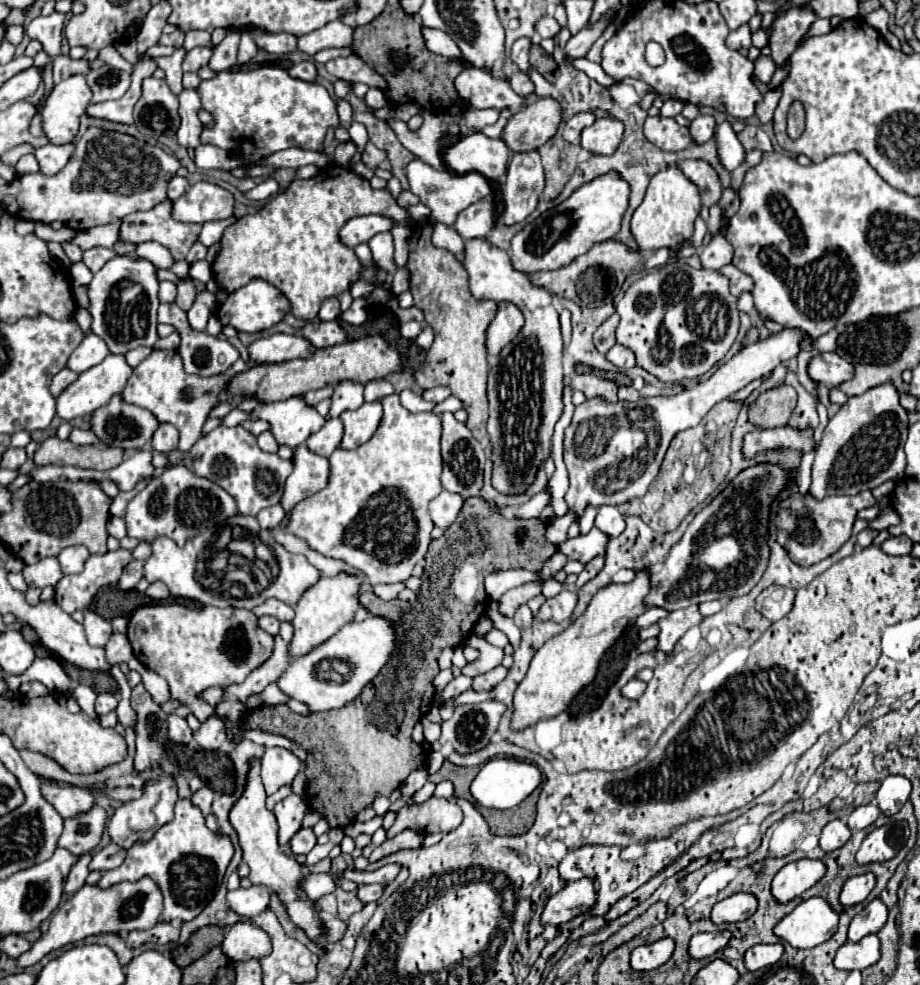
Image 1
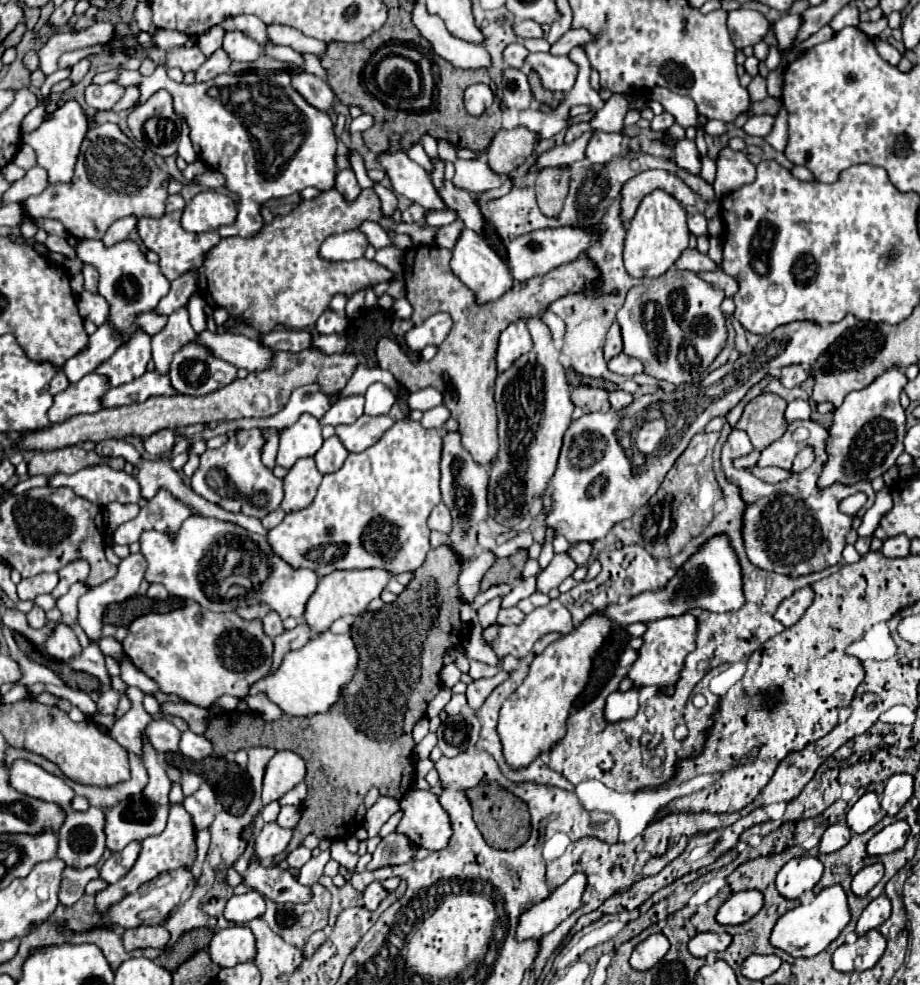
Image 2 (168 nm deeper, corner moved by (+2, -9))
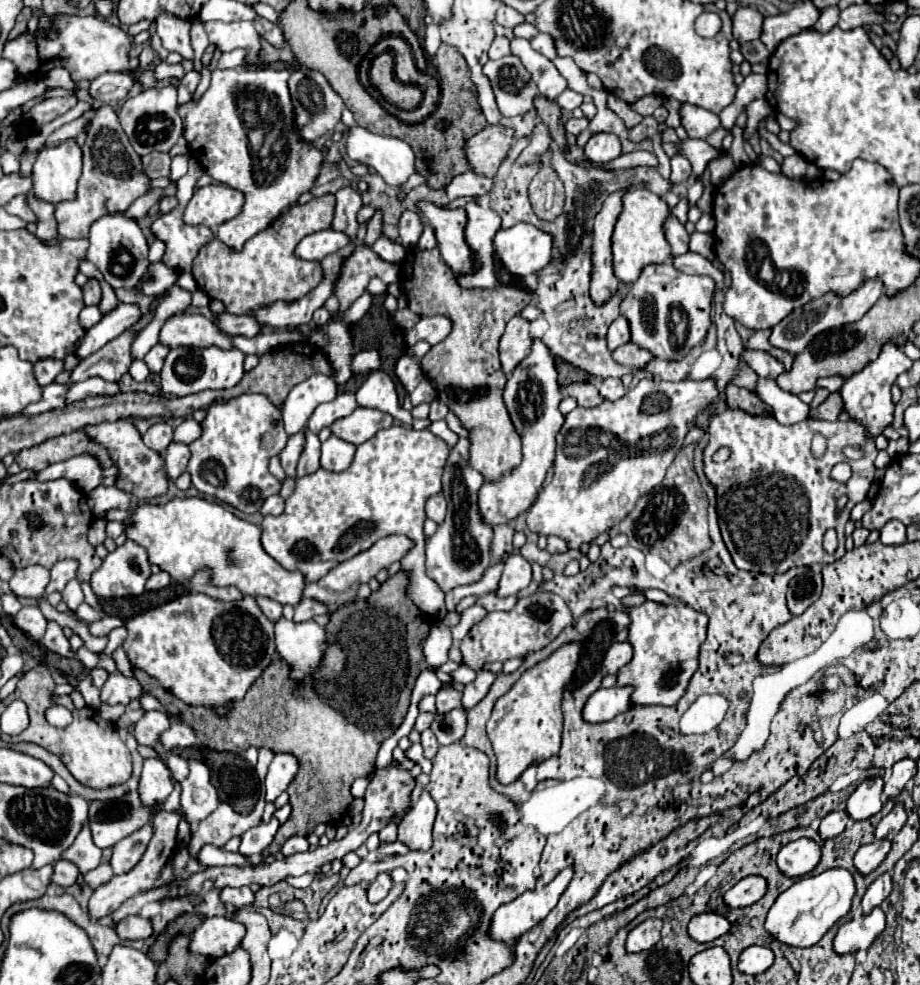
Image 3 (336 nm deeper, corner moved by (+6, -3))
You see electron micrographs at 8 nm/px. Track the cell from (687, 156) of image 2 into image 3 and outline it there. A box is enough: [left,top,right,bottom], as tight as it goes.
[670,155,692,183]

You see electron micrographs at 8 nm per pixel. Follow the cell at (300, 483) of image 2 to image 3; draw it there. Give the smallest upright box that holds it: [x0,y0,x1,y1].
[296,429,320,479]

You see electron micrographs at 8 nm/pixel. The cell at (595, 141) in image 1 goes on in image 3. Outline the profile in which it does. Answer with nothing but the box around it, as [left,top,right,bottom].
[584,133,620,163]

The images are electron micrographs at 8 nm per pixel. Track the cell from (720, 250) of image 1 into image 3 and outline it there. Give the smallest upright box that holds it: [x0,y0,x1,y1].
[664,215,690,255]

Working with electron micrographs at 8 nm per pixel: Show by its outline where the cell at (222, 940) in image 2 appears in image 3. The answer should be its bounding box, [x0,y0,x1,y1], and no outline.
[190,917,246,959]

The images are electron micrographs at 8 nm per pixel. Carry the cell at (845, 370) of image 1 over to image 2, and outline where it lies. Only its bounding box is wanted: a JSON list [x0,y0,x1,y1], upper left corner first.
[780,365,810,387]

